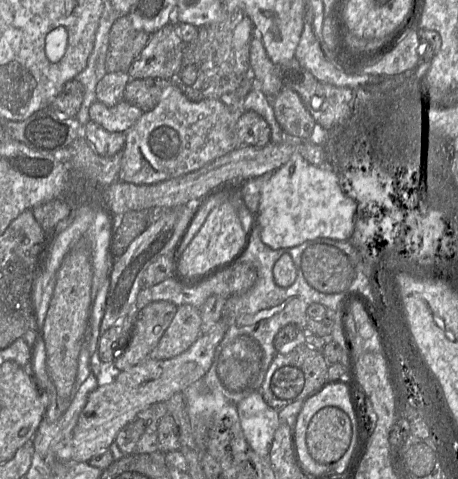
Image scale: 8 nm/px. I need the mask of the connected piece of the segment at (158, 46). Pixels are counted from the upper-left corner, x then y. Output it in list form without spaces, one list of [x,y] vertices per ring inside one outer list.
[[[170,23],[150,36],[148,44],[127,73],[131,79],[174,80],[182,63],[184,46],[175,23]]]

